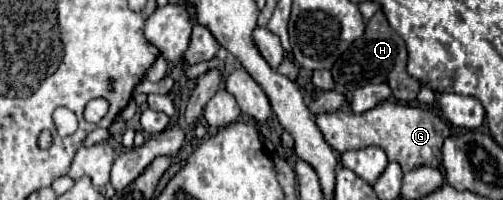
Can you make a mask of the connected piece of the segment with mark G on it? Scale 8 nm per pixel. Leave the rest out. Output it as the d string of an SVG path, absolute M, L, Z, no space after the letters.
M384 101L370 111L352 113L352 111L336 111L336 113L318 113L316 125L320 127L324 139L338 149L340 153L350 149L360 149L368 145L378 145L386 151L390 161L396 161L402 171L410 171L416 167L440 167L440 147L444 143L444 131L450 131L446 121L436 117L432 111L422 107L406 107L400 103Z

